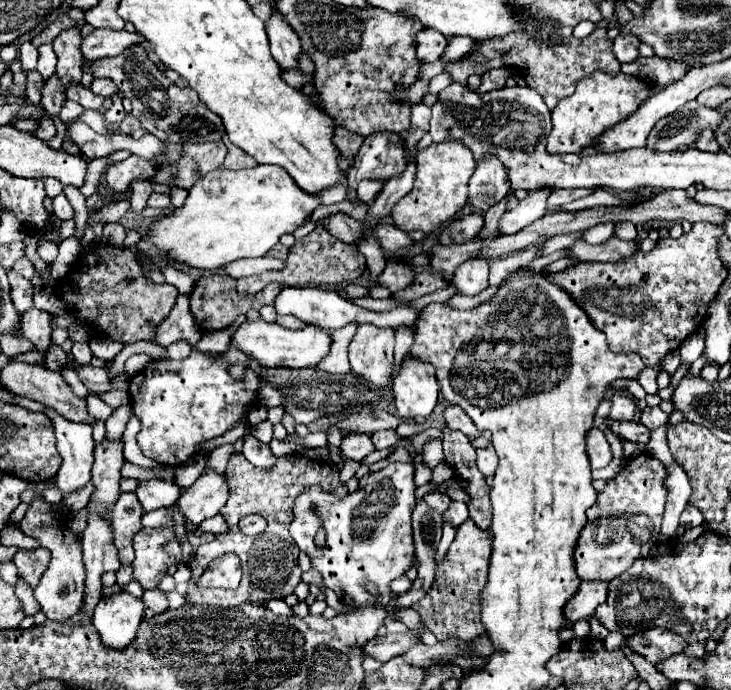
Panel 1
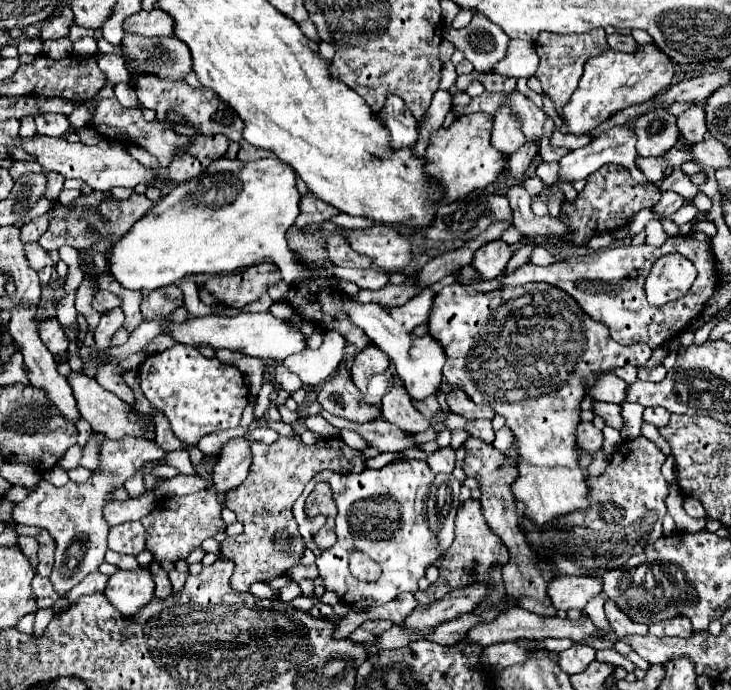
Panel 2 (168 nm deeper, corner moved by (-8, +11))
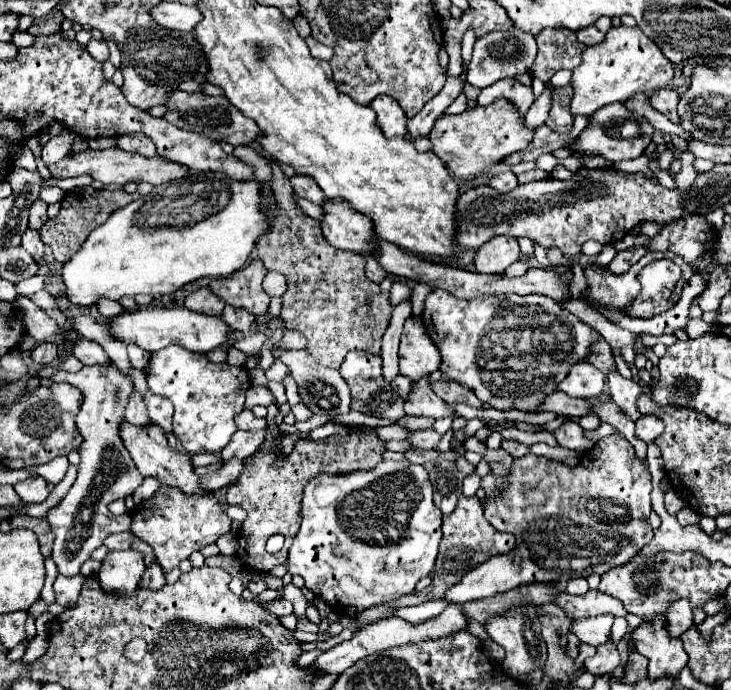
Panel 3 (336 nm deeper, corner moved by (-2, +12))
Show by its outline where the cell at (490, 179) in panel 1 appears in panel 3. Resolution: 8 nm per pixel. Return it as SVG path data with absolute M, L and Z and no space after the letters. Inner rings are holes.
M503 78L503 80L483 88L477 102L495 102L497 98L503 98L503 100L509 100L511 104L515 104L519 110L519 116L523 118L525 112L529 110L529 106L533 104L533 90L513 78Z

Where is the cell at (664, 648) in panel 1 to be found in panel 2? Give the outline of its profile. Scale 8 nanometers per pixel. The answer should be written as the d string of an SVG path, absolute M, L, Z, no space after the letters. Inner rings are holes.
M675 617L649 625L649 633L657 637L691 637L693 627L687 617Z

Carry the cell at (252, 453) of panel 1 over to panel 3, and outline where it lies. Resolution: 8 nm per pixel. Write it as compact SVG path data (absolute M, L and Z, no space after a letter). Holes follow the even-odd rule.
M243 410L243 412L237 416L237 428L239 428L239 430L251 430L251 432L265 430L265 428L267 428L267 420L253 416L251 410Z

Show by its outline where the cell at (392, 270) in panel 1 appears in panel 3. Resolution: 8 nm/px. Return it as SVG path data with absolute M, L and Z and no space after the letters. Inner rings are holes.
M325 202L327 216L321 220L323 236L341 250L351 250L357 254L373 254L375 252L375 236L373 224L369 224L367 216L355 212L347 202Z

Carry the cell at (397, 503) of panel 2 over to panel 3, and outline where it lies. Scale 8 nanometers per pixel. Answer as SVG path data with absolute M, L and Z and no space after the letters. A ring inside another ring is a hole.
M407 460L403 462L381 462L371 470L361 470L361 472L349 472L349 474L341 474L341 476L315 476L313 480L309 480L309 484L303 490L303 498L301 498L301 526L297 536L293 538L293 544L289 548L289 572L291 574L299 574L305 580L305 586L321 600L325 600L335 612L345 614L345 616L357 616L363 610L371 608L371 606L379 606L385 602L393 602L409 592L415 590L415 584L427 576L433 566L435 566L435 558L439 552L439 542L441 542L441 510L437 510L433 506L433 490L429 484L429 476L427 470L423 466L415 466L409 464Z

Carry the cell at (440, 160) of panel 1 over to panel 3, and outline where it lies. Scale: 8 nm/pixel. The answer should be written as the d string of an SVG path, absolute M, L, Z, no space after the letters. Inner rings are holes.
M495 100L489 106L475 106L473 110L467 108L457 116L441 116L433 124L429 138L433 142L433 154L443 160L455 180L467 184L473 182L479 174L503 162L509 154L525 150L533 140L533 132L525 128L513 104L509 104L507 100Z

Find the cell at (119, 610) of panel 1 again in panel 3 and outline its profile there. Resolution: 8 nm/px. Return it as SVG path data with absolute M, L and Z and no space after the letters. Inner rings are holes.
M135 550L109 552L99 570L99 584L113 596L131 596L137 592L141 576L145 572L143 556Z

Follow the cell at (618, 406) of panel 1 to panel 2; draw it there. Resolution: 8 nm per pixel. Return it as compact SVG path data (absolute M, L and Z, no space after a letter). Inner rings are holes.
M599 373L595 377L595 383L591 389L587 389L587 395L595 401L609 401L623 405L623 389L627 389L627 383L619 379L613 373Z

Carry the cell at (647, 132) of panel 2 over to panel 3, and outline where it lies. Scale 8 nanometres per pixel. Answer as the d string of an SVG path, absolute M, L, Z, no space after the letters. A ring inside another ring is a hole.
M607 104L605 108L589 116L589 128L569 148L571 152L581 152L581 154L601 154L611 162L633 160L645 152L645 148L651 144L651 136L653 136L653 126L647 122L645 116L631 112L625 104Z

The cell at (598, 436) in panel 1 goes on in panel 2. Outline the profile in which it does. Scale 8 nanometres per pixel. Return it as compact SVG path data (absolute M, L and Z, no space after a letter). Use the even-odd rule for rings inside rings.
M579 423L575 437L577 437L577 447L585 451L599 451L603 445L603 433L595 429L593 423Z

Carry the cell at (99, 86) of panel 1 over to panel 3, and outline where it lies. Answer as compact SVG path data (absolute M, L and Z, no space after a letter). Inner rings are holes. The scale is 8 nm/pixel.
M89 40L87 52L89 52L97 62L101 62L101 64L109 60L109 48L105 46L103 40Z

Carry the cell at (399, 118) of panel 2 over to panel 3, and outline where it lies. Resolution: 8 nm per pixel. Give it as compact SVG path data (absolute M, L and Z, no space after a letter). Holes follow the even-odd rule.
M381 94L369 106L377 112L377 122L387 138L407 134L407 116L393 98Z

